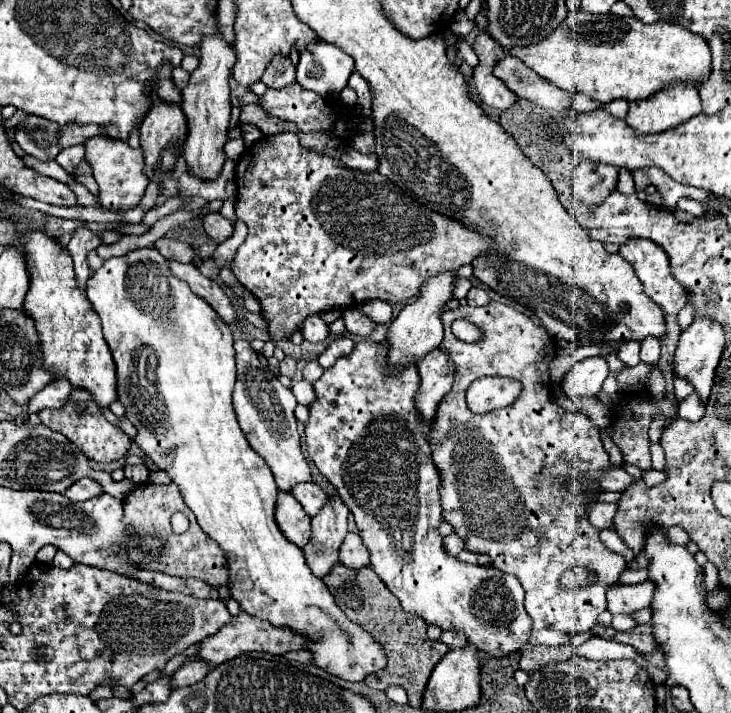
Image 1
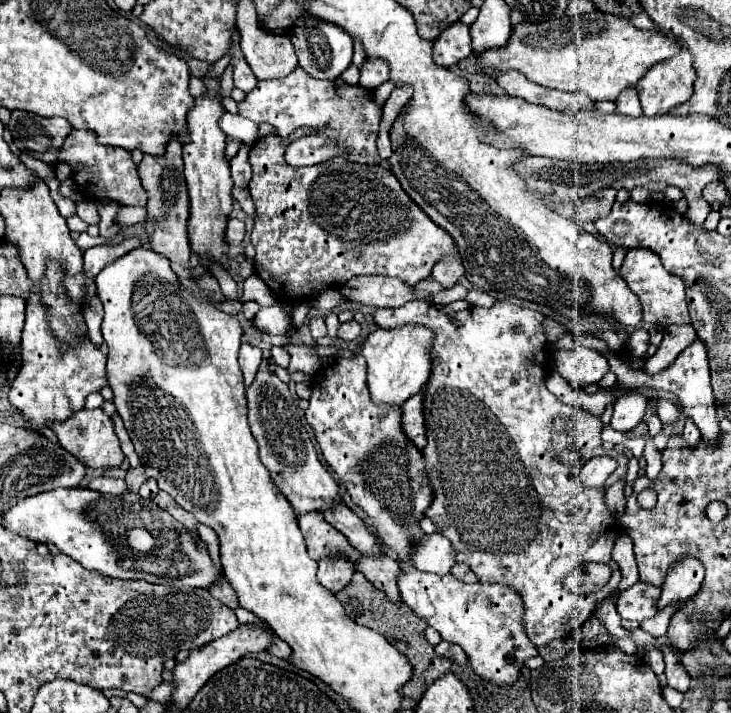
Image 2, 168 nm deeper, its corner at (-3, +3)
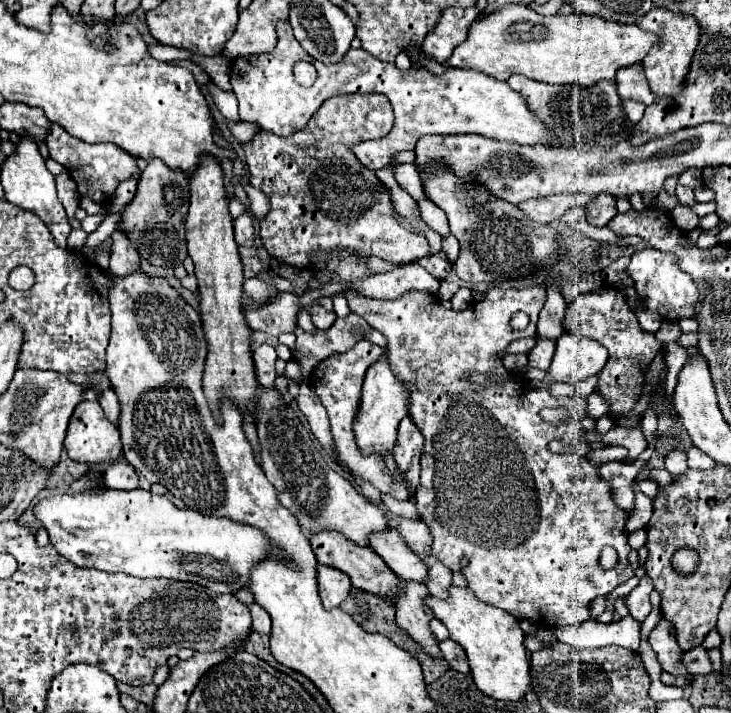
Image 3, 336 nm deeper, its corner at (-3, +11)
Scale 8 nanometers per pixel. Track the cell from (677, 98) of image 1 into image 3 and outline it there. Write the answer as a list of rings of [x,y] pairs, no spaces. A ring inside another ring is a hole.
[[[652,8],[646,16],[642,16],[642,20],[638,20],[638,26],[642,30],[658,36],[658,42],[650,48],[650,52],[646,54],[646,60],[642,62],[650,90],[656,96],[678,94],[682,90],[684,78],[690,70],[690,60],[694,56],[694,50],[696,50],[698,38],[700,38],[700,26],[696,22],[696,18],[688,16],[688,14],[673,13],[666,8]]]

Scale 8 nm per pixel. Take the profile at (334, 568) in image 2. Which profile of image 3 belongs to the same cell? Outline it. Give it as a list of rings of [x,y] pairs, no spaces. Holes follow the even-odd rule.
[[[318,566],[318,594],[326,610],[340,606],[346,600],[350,588],[350,578],[344,572],[338,572],[330,566]]]

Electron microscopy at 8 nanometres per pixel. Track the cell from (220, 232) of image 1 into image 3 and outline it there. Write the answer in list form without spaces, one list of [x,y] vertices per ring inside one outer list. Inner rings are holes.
[[[242,214],[240,218],[234,220],[234,236],[236,236],[236,242],[238,246],[254,246],[254,222],[248,214]]]

